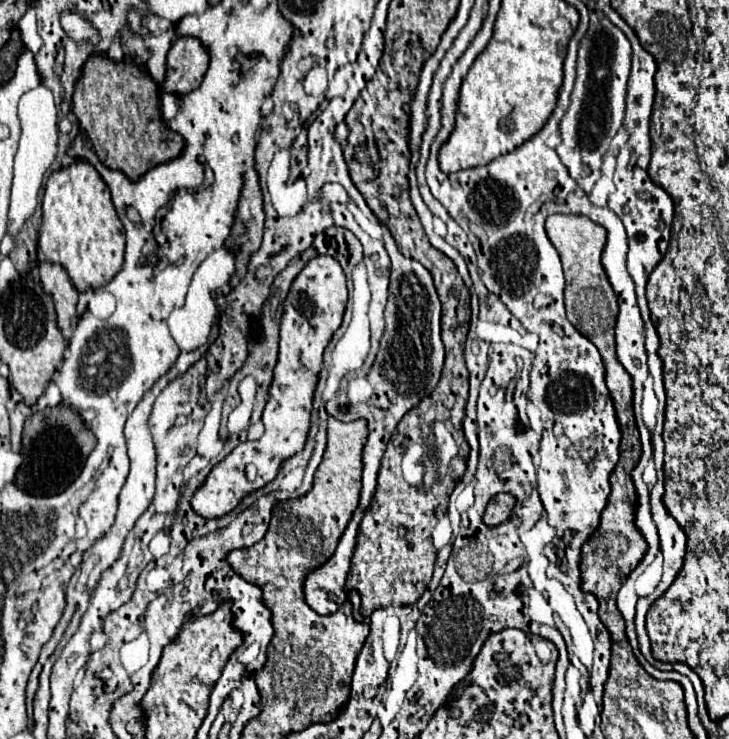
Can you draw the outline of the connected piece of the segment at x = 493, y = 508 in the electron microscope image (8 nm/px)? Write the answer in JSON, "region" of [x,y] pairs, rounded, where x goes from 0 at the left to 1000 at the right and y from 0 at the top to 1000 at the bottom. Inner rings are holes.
{"region":[[[698,667],[683,668],[674,681],[668,681],[668,689],[663,694],[663,705],[674,713],[679,710],[687,710],[690,705],[698,702],[701,697],[701,689],[706,683],[706,674]],[[701,675],[701,678],[695,678]]]}

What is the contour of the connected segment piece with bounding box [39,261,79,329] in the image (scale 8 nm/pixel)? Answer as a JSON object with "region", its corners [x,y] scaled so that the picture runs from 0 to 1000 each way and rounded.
{"region":[[[53,356],[56,383],[59,391],[73,399],[75,418],[78,418],[78,437],[84,445],[92,445],[97,434],[106,429],[106,391],[97,383],[97,375],[92,372],[89,361],[78,356]]]}

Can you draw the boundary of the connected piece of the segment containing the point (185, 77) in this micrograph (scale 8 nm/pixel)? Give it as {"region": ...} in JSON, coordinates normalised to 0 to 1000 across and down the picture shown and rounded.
{"region":[[[246,50],[229,72],[229,99],[218,115],[218,126],[262,126],[276,115],[284,88],[287,74],[276,55],[267,50]]]}

